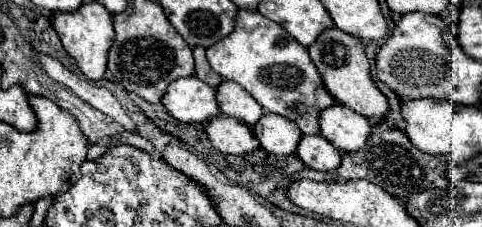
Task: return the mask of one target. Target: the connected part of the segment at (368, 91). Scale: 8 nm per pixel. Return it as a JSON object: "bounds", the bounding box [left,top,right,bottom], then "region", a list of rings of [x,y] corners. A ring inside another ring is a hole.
{"bounds":[309,27,389,117],"region":[[[331,27],[331,29],[323,31],[319,35],[319,39],[309,47],[309,55],[311,55],[311,61],[315,63],[317,71],[321,73],[321,79],[323,79],[327,91],[341,105],[347,105],[365,117],[385,117],[385,113],[389,109],[387,97],[371,81],[369,61],[367,61],[367,55],[365,55],[359,39]]]}

